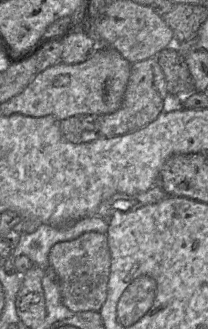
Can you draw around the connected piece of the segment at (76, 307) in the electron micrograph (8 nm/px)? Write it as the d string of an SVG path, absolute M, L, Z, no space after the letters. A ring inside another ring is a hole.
M87 232L71 241L56 243L48 255L57 275L62 304L74 313L99 312L107 299L111 255L106 234Z

